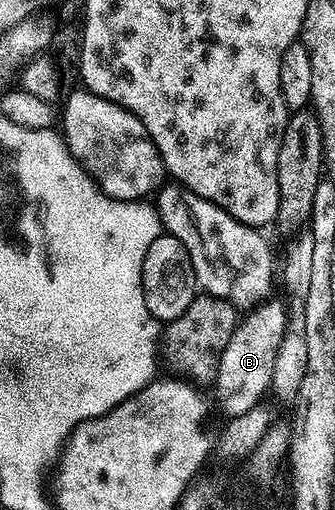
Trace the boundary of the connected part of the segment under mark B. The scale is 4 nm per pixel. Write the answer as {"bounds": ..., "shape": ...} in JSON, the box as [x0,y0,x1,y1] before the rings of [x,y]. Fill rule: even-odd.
{"bounds":[213,302,287,416],"shape":[[[275,302],[261,303],[240,318],[233,337],[229,337],[229,345],[225,345],[225,353],[221,353],[213,390],[224,416],[249,413],[249,409],[260,406],[263,394],[271,387],[271,378],[277,375],[275,358],[287,331],[287,307]]]}

